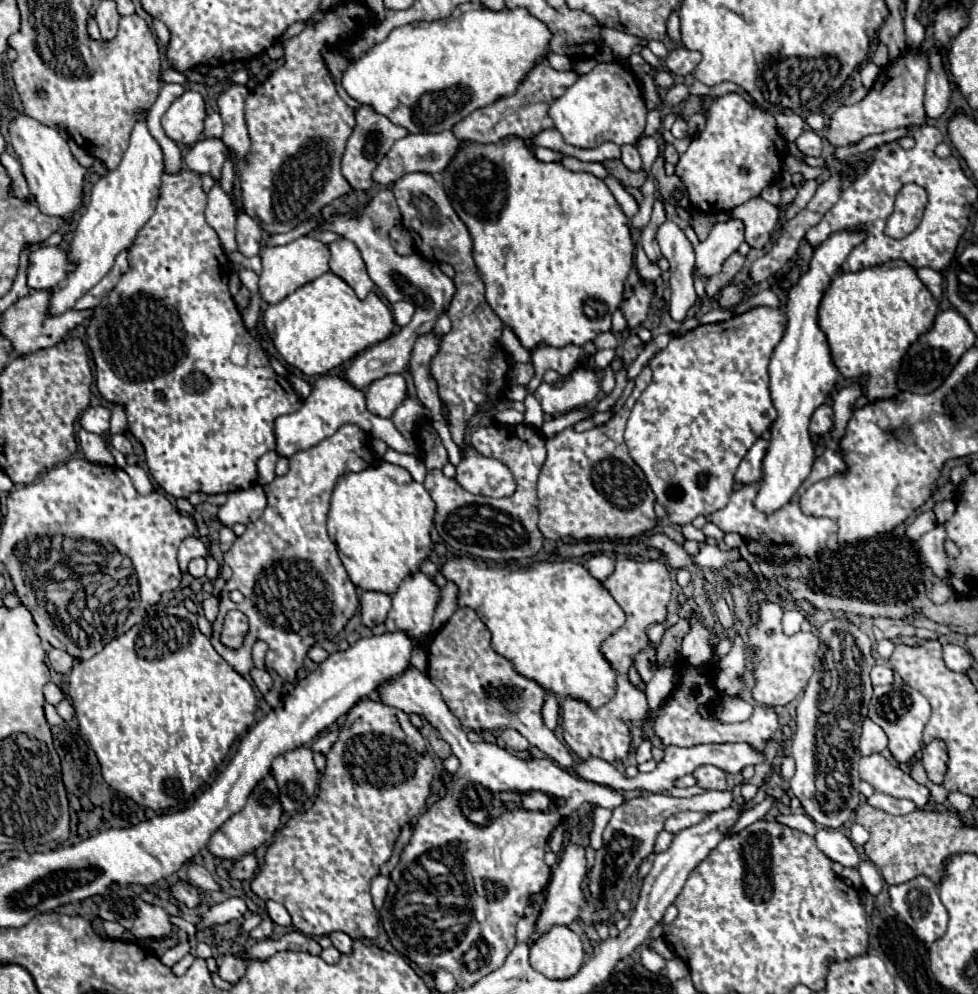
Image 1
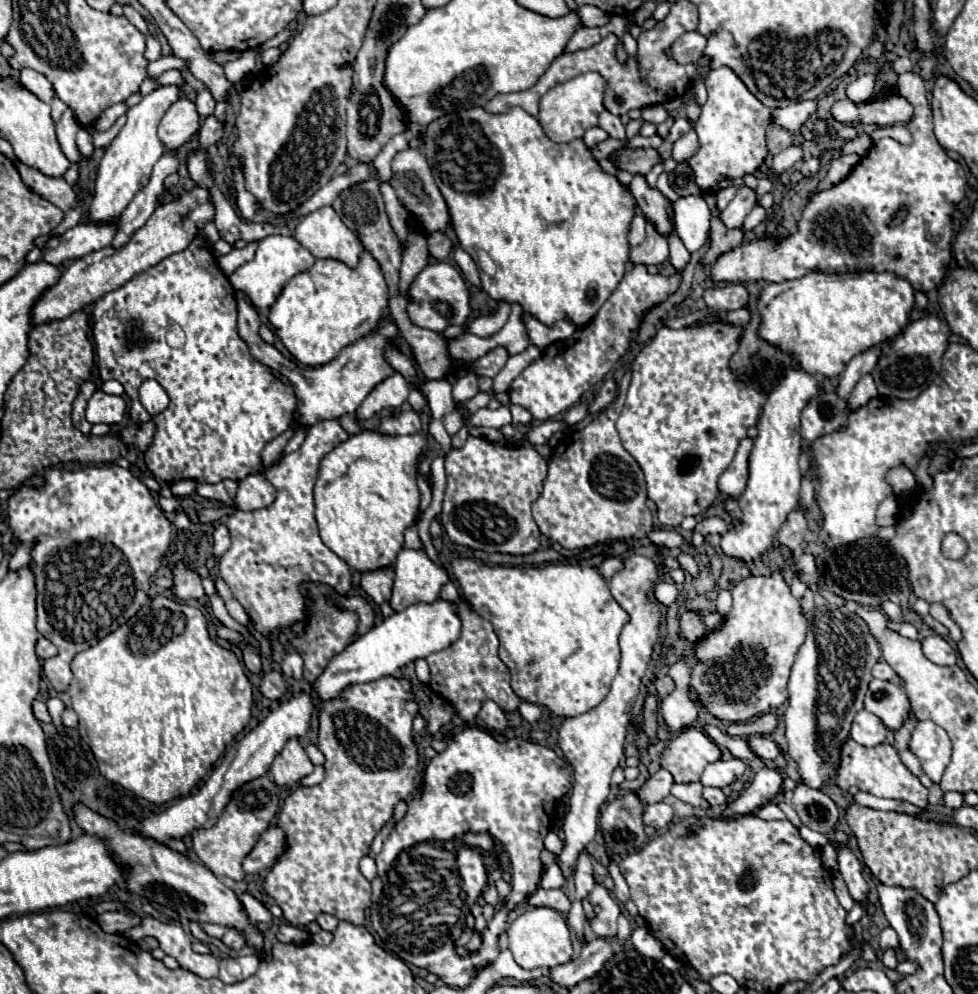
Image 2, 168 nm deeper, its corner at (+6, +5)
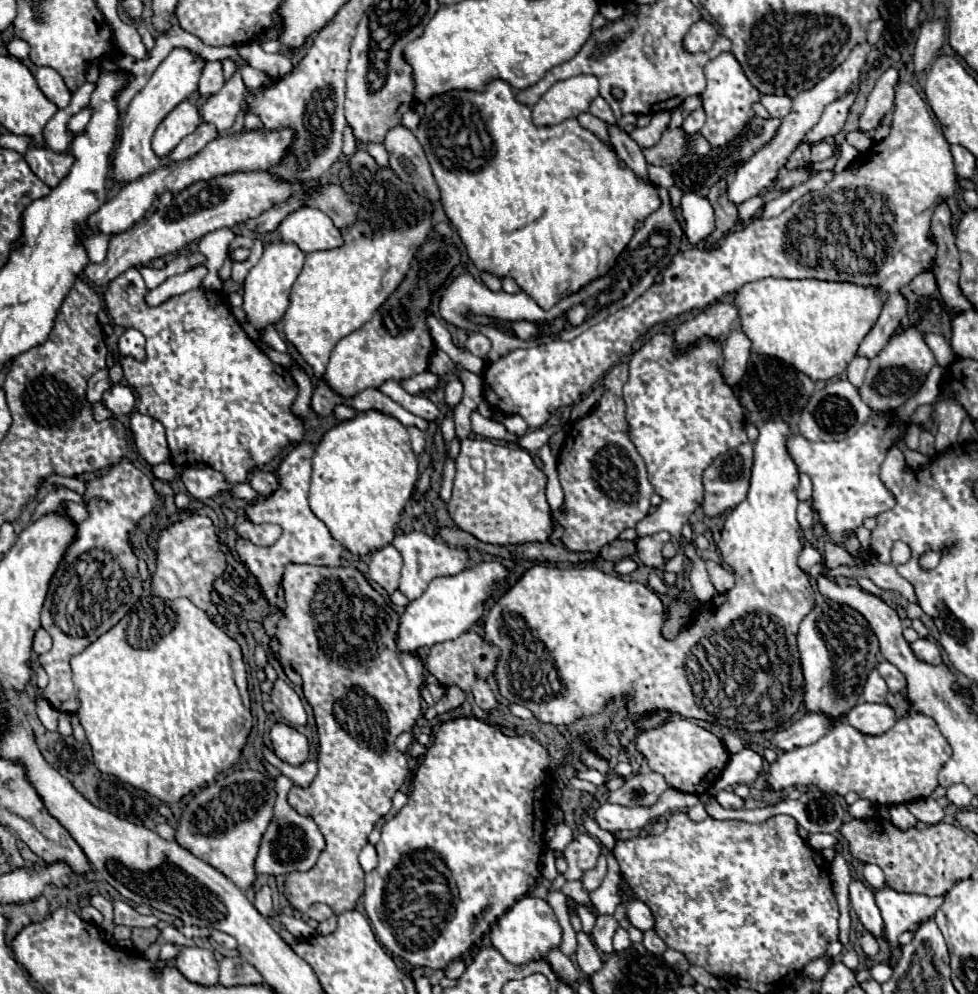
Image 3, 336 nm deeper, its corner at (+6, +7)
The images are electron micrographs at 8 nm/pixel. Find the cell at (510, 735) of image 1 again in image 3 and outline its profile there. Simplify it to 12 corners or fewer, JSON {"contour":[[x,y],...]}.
{"contour":[[476,679],[472,695],[490,713],[498,705],[490,685]]}

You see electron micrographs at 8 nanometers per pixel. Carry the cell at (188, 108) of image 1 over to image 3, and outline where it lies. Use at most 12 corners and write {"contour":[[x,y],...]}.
{"contour":[[182,101],[158,125],[154,153],[166,157],[202,119]]}

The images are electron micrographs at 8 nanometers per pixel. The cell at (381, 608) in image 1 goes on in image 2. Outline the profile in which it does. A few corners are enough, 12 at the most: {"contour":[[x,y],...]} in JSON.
{"contour":[[394,567],[362,573],[362,589],[382,605],[392,597]]}

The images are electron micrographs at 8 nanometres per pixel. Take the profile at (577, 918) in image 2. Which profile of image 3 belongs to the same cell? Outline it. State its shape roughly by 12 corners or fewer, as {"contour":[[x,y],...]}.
{"contour":[[578,933],[576,961],[586,977],[602,967],[590,935]]}

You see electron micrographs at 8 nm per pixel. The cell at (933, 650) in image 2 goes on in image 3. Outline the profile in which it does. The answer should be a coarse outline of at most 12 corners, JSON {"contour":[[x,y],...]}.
{"contour":[[918,639],[910,647],[918,659],[942,663],[942,651],[930,639]]}

